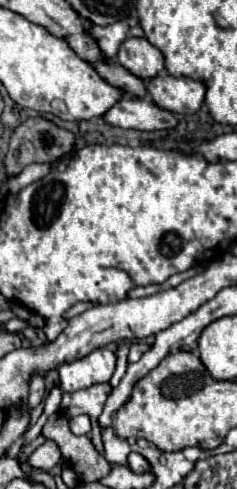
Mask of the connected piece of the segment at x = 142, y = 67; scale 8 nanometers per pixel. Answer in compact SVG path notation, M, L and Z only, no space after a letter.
M127 38L119 48L117 60L143 80L151 80L163 70L163 54L147 38Z

